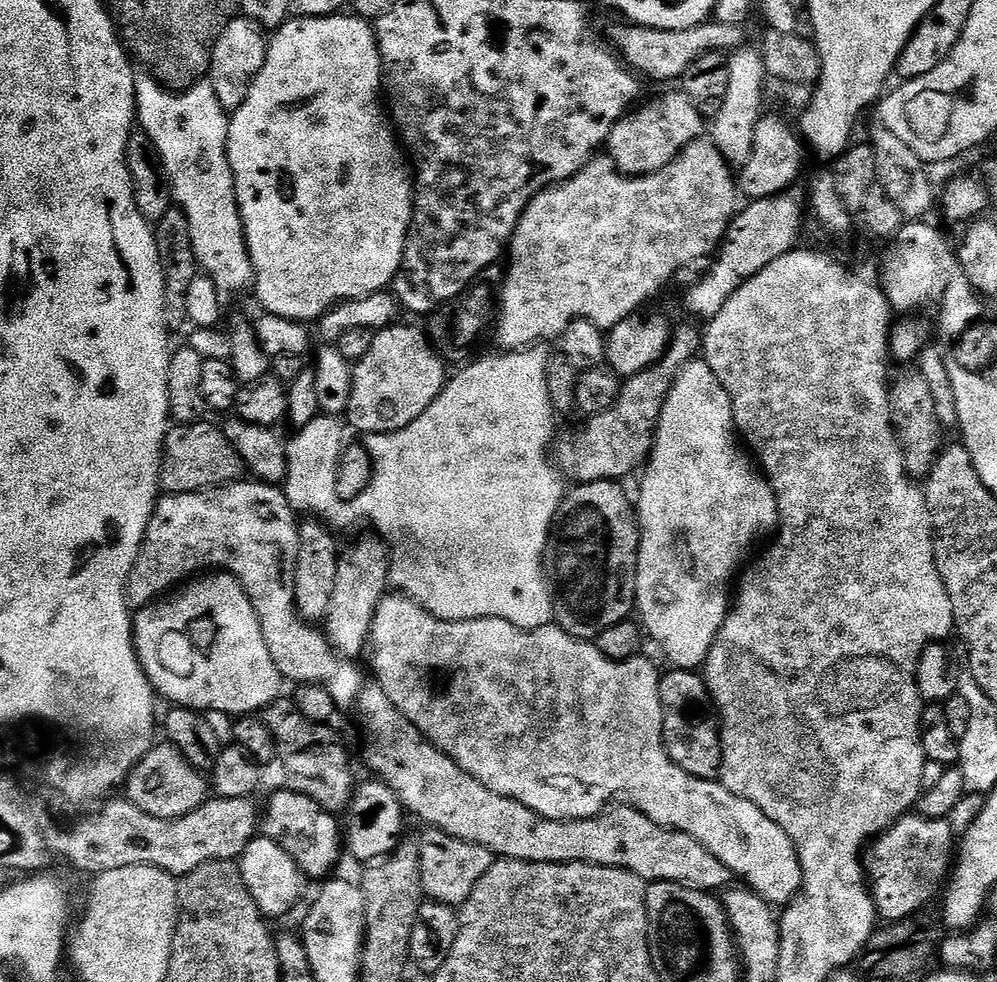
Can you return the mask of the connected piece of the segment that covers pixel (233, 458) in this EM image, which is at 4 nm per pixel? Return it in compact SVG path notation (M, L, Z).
M209 422L181 424L164 438L164 454L160 462L160 488L177 496L187 492L206 492L234 484L245 475L244 459L228 441L223 427Z

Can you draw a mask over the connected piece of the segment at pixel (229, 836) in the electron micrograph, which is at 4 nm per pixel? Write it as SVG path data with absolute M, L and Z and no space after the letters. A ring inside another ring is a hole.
M127 798L108 800L96 808L100 816L89 811L92 820L100 820L100 868L122 870L122 866L154 866L163 872L169 872L177 878L188 876L198 866L218 862L219 860L239 861L243 852L258 832L258 812L249 798L209 798L198 810L182 818L154 818L146 810L138 810Z

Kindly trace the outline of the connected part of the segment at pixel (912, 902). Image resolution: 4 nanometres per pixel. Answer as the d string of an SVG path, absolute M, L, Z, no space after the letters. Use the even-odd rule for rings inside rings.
M909 814L900 817L892 827L876 837L867 853L869 856L866 856L866 876L870 881L872 901L876 904L877 913L883 919L885 916L888 920L904 920L907 916L914 915L936 891L937 893L941 891L954 864L954 840L952 844L950 825L948 820L927 820L922 815Z

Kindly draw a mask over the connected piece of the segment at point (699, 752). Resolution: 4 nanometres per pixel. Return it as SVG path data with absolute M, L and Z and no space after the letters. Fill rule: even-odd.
M668 670L660 677L660 701L664 723L664 748L686 774L700 780L716 780L722 766L720 717L708 689L708 681L696 670Z

